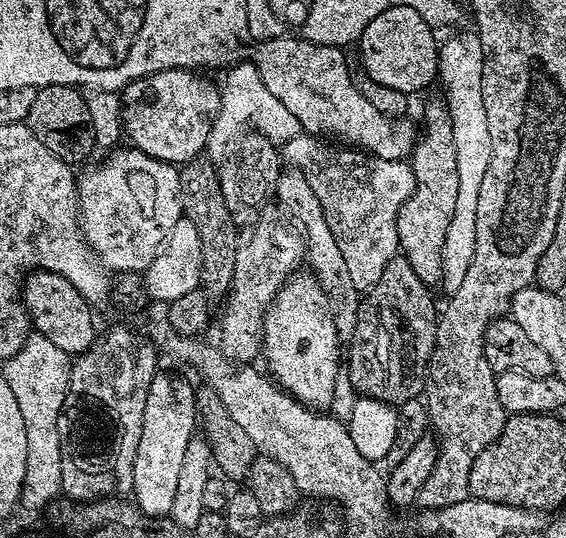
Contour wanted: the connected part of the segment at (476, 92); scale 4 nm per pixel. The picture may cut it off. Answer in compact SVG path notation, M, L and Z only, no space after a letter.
M475 31L460 32L439 45L440 67L438 84L444 87L443 103L448 106L454 130L454 150L458 154L458 202L450 226L446 226L446 238L442 242L442 288L451 294L462 286L466 270L474 258L474 242L478 226L478 190L482 190L482 177L490 166L490 130L486 123L486 106L482 103L482 42Z

